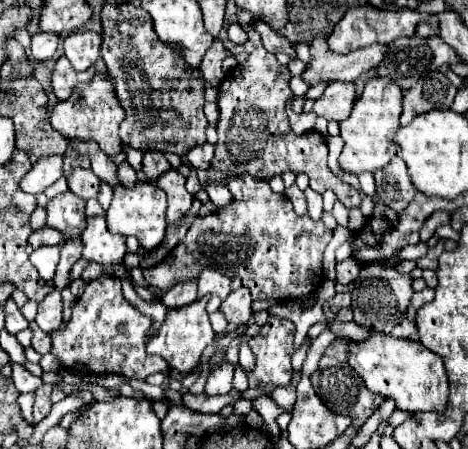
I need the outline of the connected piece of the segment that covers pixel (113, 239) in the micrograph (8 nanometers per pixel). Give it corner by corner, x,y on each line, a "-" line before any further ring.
103,215
87,217
87,227
81,233
81,241
83,257
99,265
119,265
123,255
127,253
125,237
109,233

